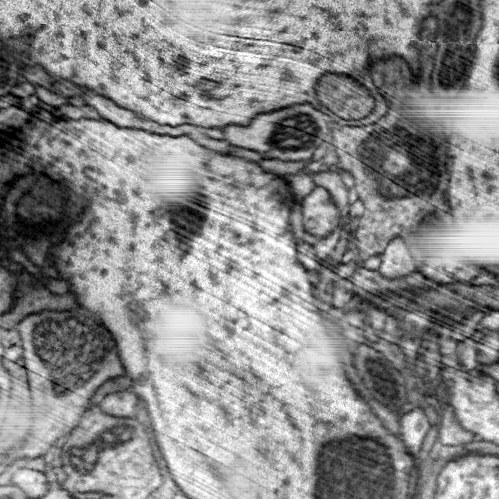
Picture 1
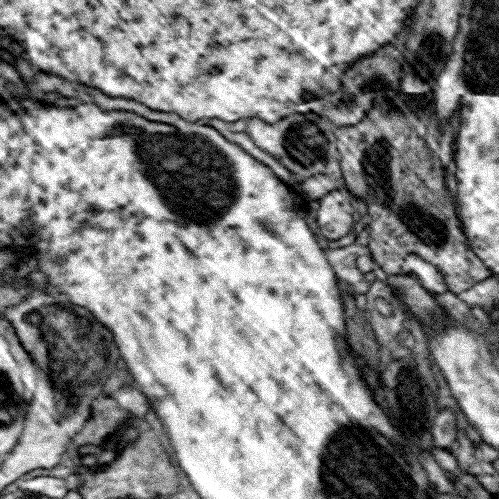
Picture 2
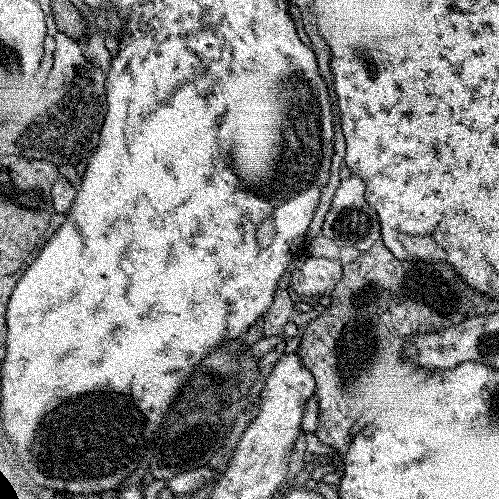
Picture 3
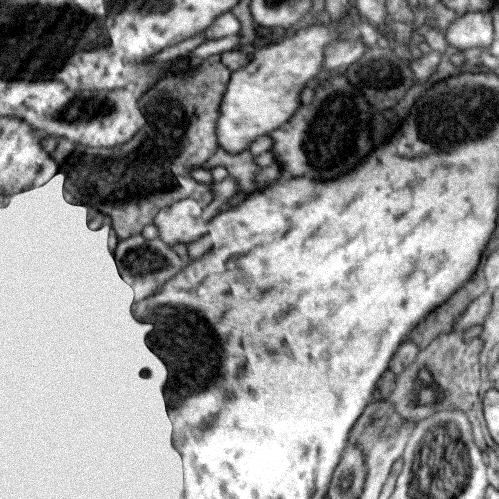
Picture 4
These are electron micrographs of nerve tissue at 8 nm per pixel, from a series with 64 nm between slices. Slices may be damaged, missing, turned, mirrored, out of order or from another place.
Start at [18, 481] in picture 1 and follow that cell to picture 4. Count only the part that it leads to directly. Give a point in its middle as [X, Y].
[497, 424]

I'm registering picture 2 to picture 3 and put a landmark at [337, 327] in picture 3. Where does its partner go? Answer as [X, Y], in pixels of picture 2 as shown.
[384, 220]

